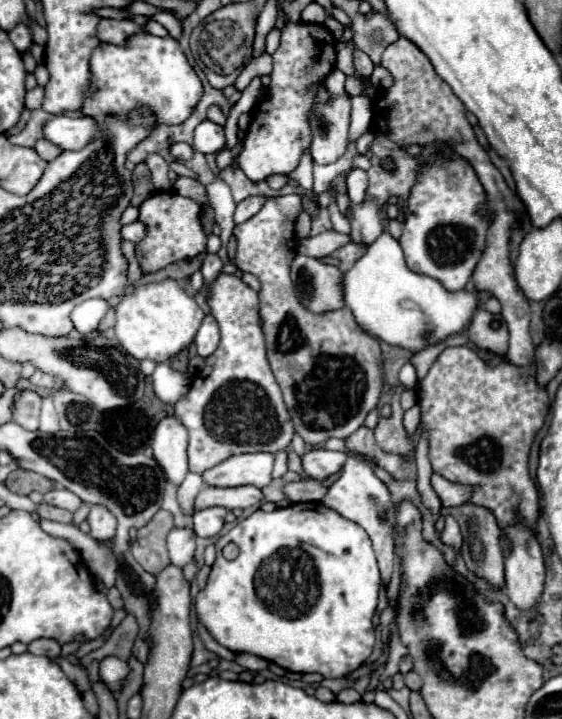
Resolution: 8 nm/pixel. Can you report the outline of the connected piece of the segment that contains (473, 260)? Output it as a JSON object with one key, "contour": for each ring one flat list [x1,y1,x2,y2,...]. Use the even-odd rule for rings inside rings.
{"contour":[[459,157,451,159,451,161,437,159,433,163,427,163,425,167,421,167,417,185,411,189,407,215,403,221,405,223,403,235,399,239,409,269,441,281,441,285,445,285,445,289,449,289,453,293,465,289,471,279,471,273,481,257,481,251,485,247,485,233,489,227,489,219,481,217,477,213,477,207,483,203,485,203,485,191,467,161,463,161]]}

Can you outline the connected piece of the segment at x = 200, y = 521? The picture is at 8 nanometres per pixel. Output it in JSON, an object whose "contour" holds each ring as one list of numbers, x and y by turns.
{"contour":[[209,507,193,513,193,531,199,537,215,537,225,525,225,513,223,507]]}

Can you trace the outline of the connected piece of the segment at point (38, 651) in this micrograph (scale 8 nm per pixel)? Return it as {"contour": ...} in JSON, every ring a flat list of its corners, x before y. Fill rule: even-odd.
{"contour":[[35,639,33,643,29,643,29,651,33,655,43,655,43,657,55,659,61,653,61,645,53,639]]}

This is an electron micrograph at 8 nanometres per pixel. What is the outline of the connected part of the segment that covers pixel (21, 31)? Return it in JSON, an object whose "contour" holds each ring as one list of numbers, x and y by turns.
{"contour":[[19,23,15,29,11,29,11,31,9,31,9,39,11,39,11,43,13,43,21,53,31,47,31,35,29,35,29,29,27,29,25,23]]}

